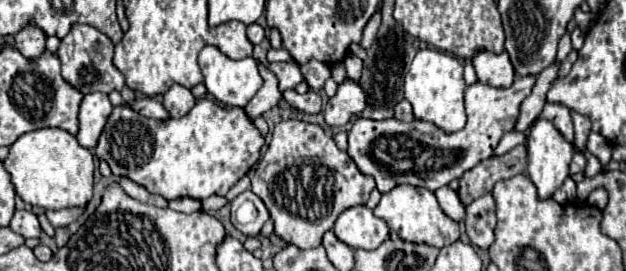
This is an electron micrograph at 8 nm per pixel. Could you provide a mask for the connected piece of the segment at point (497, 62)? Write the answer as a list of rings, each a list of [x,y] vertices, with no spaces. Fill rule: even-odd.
[[[480,51],[474,59],[472,65],[476,69],[478,81],[486,83],[490,87],[510,87],[514,83],[514,65],[508,57],[508,53],[490,53],[490,51]]]

